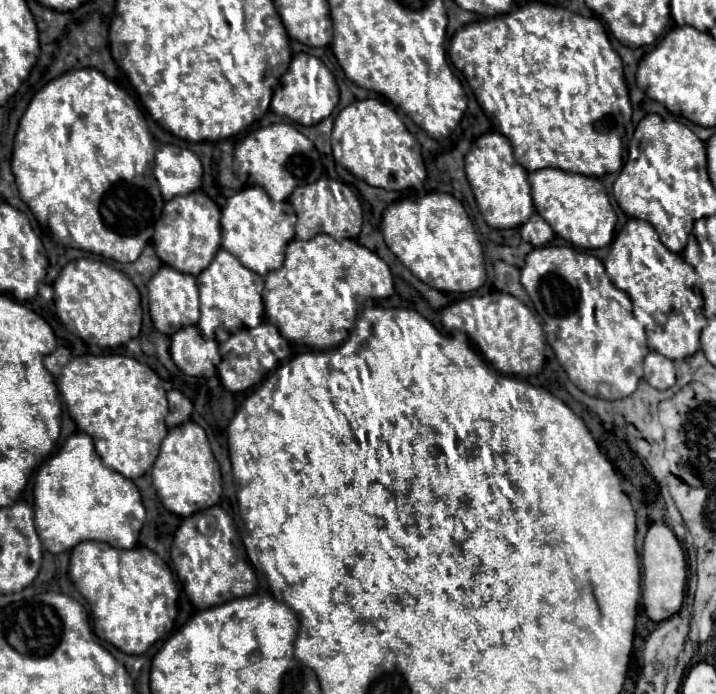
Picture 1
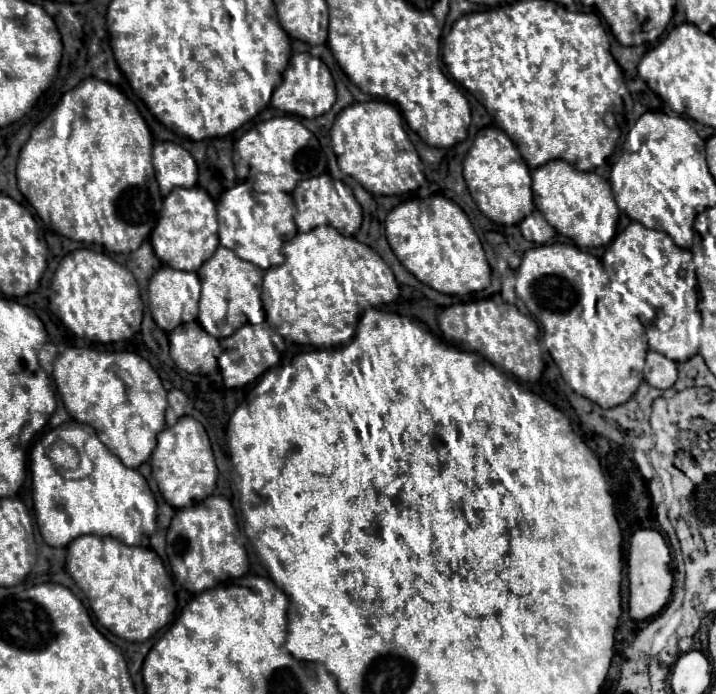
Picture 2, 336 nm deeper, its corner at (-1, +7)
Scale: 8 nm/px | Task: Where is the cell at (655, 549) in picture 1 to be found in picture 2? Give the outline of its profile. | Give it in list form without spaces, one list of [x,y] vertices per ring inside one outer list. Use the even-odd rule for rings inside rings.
[[[638,529],[630,539],[628,553],[628,581],[630,581],[630,617],[644,621],[662,611],[672,595],[672,567],[670,549],[664,537],[654,529]]]

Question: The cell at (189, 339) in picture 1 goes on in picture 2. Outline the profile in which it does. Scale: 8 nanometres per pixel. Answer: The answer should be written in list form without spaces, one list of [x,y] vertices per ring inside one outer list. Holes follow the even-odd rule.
[[[198,321],[182,323],[168,338],[170,357],[182,371],[198,375],[218,371],[217,359],[222,352],[219,340],[204,331]]]

